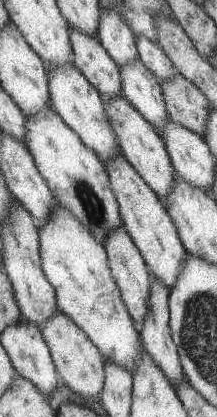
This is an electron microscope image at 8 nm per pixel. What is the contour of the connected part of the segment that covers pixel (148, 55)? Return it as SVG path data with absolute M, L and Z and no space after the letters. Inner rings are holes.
M138 36L136 42L142 62L152 70L157 78L161 82L172 80L178 70L161 45L146 36Z

